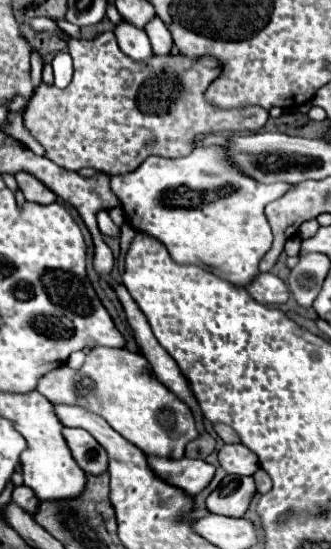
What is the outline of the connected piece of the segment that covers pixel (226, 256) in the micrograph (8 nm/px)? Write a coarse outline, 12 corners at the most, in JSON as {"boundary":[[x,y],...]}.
{"boundary":[[221,146],[149,156],[109,184],[133,230],[241,288],[265,204]]}

